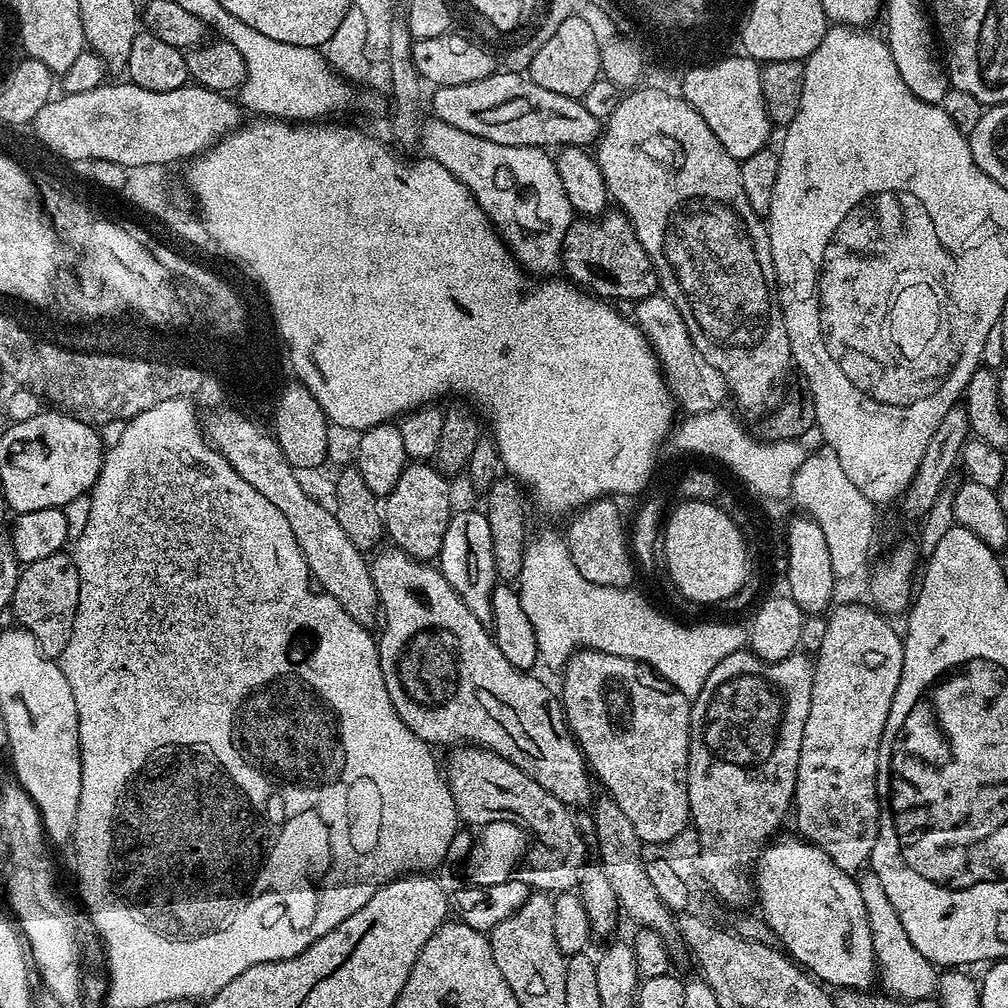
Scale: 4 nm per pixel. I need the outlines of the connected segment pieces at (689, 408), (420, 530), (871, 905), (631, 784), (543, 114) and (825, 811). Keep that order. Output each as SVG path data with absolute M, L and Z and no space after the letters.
M657 294L639 301L635 308L635 323L639 324L656 353L656 360L660 363L660 371L664 373L664 382L672 393L673 401L679 407L681 404L688 414L721 407L725 403L724 396L726 397L724 380L720 373L704 363L696 353L690 330L686 330L686 322L682 322L682 314L678 314L678 306L674 306L674 302L670 302L664 295Z
M409 462L400 472L394 490L383 497L382 515L387 539L408 556L416 560L432 562L442 550L442 538L446 538L446 526L454 515L452 492L446 476L428 462Z
M870 870L865 871L858 883L862 902L866 906L866 918L870 922L878 980L881 985L884 983L883 991L903 1001L929 999L937 991L937 965L931 964L922 958L922 954L918 954L918 950L914 950L914 942L906 938L906 930L902 930L902 922L898 922L894 905L890 898L886 898L886 890L882 890L882 882L878 882L876 875Z
M581 648L573 652L572 657L562 669L562 675L564 675L564 689L559 689L558 696L562 701L564 719L568 731L572 733L576 743L579 744L580 751L584 753L591 775L598 781L599 787L601 784L605 788L603 791L618 804L619 809L626 814L627 818L630 818L635 833L645 845L664 843L664 845L667 845L669 842L675 841L681 835L679 832L684 827L687 829L690 824L690 813L688 811L688 743L690 742L690 726L692 725L692 705L689 697L683 696L670 681L663 680L647 664L641 664L639 660L631 660L618 654L599 652L596 648Z
M497 70L478 82L437 87L431 93L431 104L431 115L435 119L502 146L530 146L545 150L557 146L592 146L602 131L602 121L586 110L583 99L553 94L518 72Z
M867 603L838 604L827 613L826 639L814 656L810 714L806 714L806 726L802 730L802 750L796 771L794 816L796 812L796 828L800 831L797 833L803 839L823 850L843 872L856 874L869 867L880 825L880 798L876 794L878 754L886 718L902 678L904 641L901 633L896 633L875 607Z

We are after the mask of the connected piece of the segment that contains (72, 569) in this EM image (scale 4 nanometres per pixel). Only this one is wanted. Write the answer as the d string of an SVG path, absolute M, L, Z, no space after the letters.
M61 550L50 554L50 558L38 558L38 562L23 565L10 605L10 612L16 615L15 623L34 634L34 642L38 642L42 654L49 658L63 657L78 610L80 575L75 559L66 553Z

